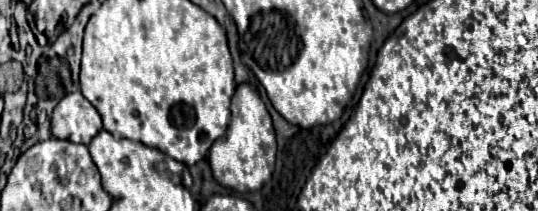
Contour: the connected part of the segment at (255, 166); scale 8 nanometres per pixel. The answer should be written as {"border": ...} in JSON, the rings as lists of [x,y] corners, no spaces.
{"border":[[[248,83],[236,87],[230,105],[228,131],[224,137],[216,139],[214,145],[210,147],[208,163],[214,179],[222,183],[222,187],[234,189],[238,193],[256,191],[272,177],[276,163],[276,133],[264,101],[260,99],[258,91],[252,89]]]}

